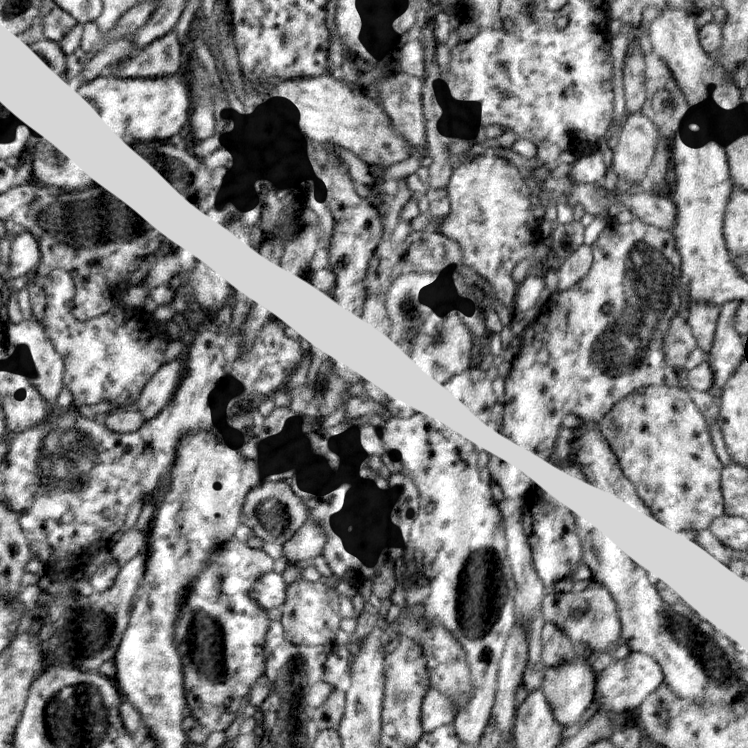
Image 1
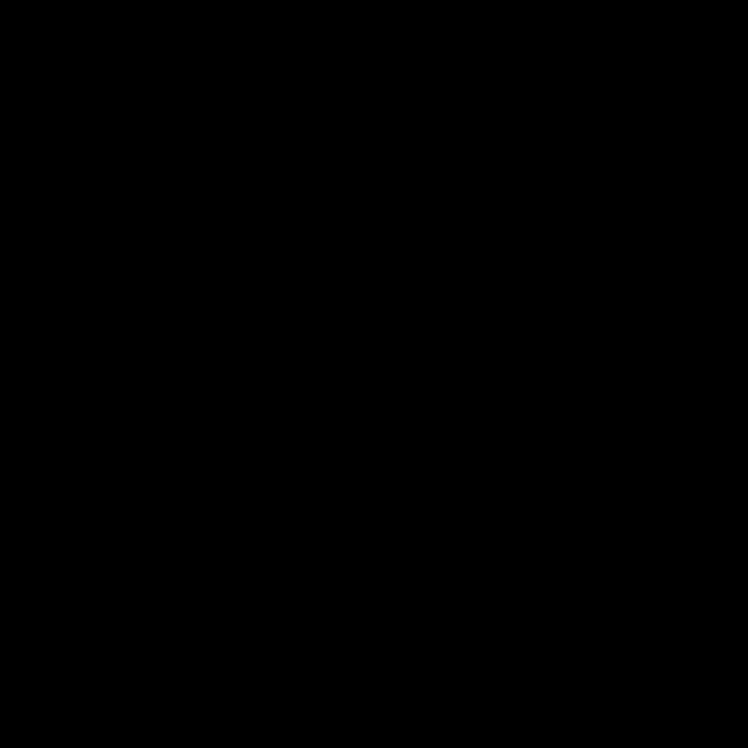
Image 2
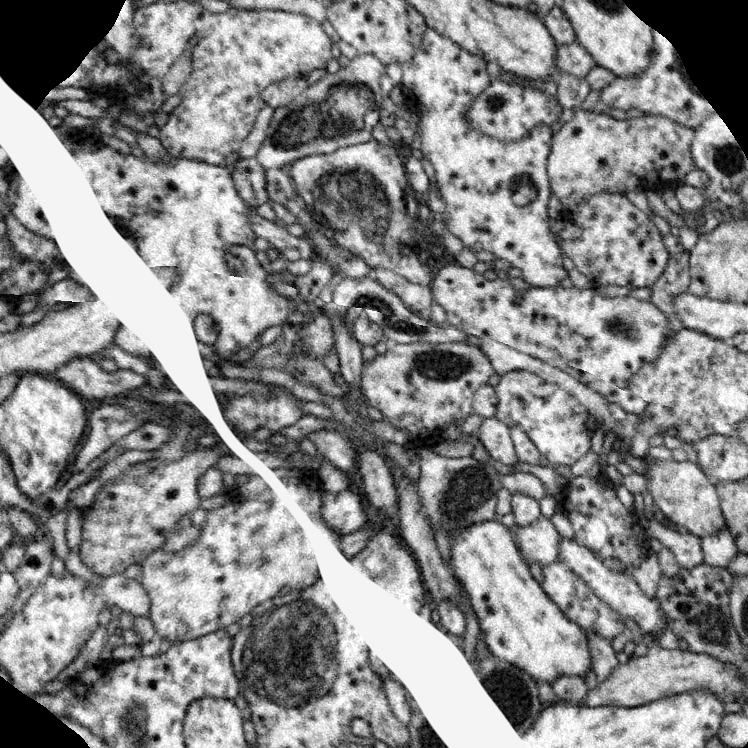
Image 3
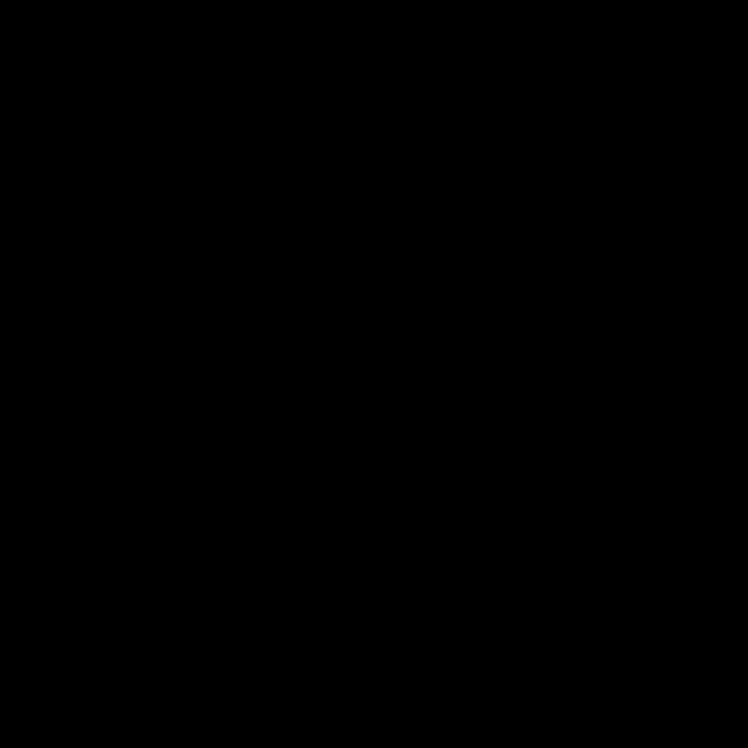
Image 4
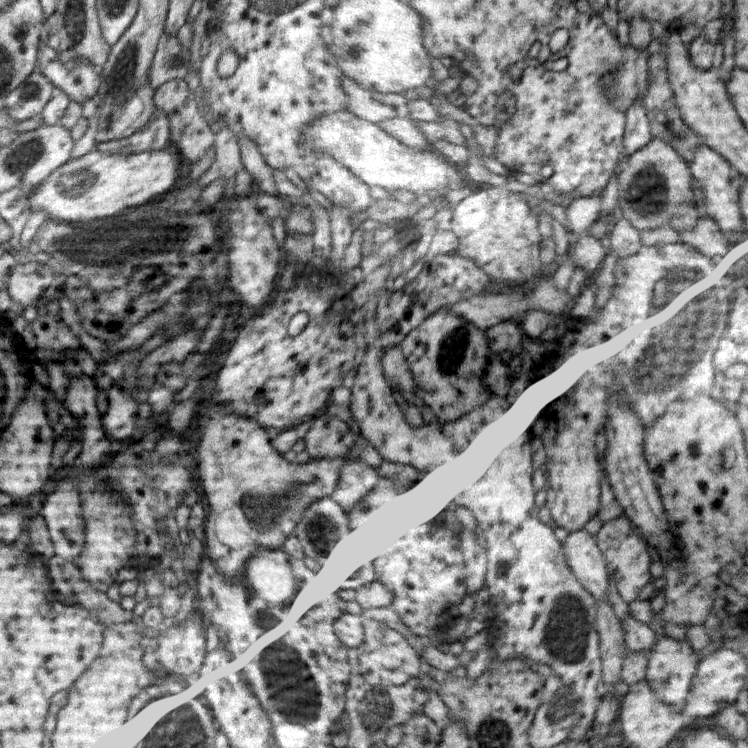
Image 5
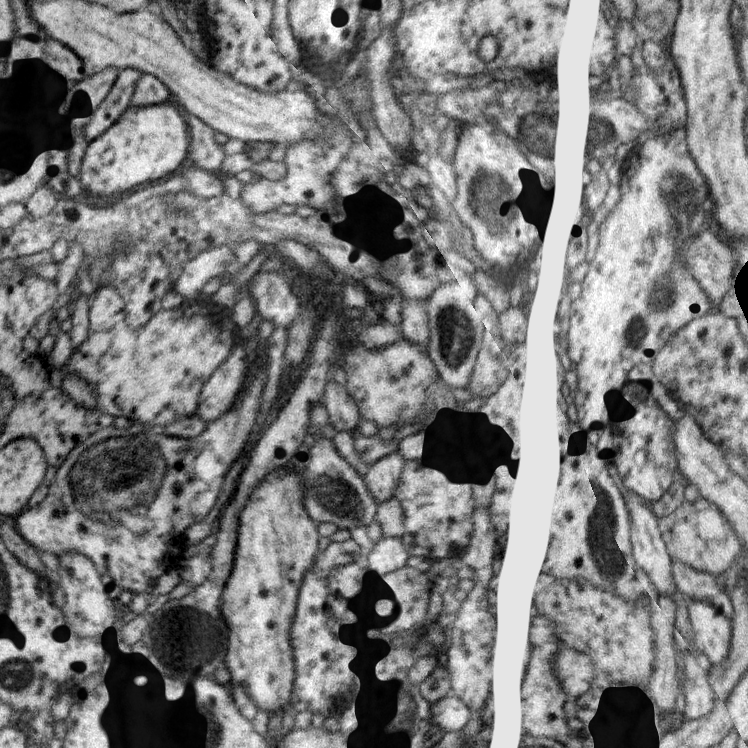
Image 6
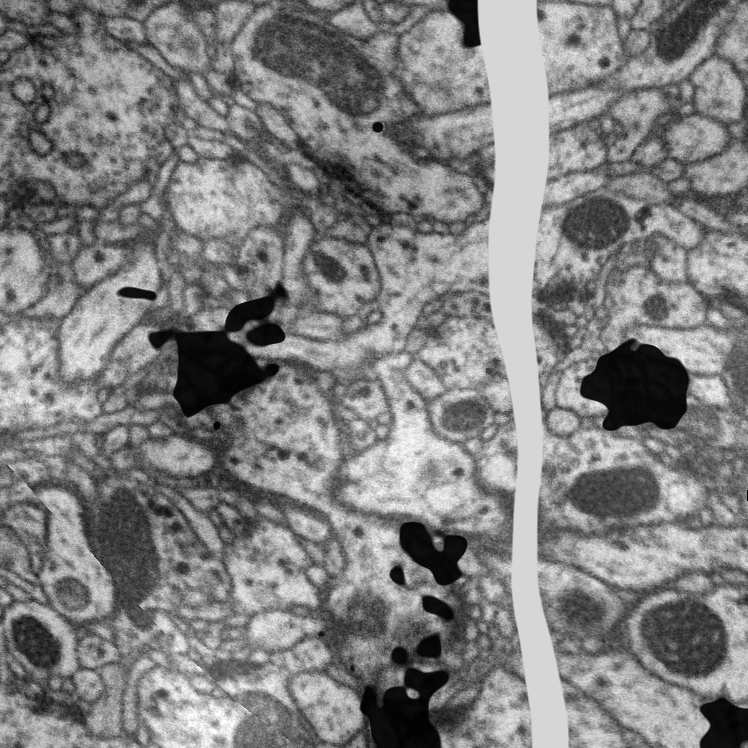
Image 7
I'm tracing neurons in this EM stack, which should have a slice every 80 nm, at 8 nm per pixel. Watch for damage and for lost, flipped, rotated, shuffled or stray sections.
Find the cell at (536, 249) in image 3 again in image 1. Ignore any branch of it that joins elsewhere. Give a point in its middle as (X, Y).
(601, 342)

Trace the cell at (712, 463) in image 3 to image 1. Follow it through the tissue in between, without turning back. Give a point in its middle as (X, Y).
(437, 710)

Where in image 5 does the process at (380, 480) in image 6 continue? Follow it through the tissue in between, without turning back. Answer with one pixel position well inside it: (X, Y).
(358, 478)

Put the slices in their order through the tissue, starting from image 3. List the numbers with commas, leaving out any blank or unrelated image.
3, 6, 1, 7, 5

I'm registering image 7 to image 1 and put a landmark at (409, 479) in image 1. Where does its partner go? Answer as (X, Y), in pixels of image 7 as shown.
(446, 295)

